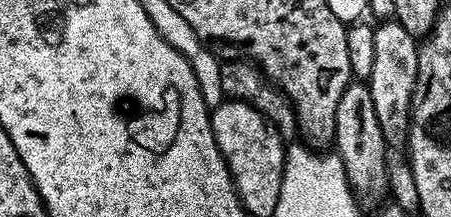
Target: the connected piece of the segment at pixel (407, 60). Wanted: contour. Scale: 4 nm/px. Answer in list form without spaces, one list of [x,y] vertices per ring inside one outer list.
[[[385,20],[375,25],[374,34],[374,70],[366,82],[374,98],[374,110],[385,140],[392,146],[404,146],[408,143],[408,122],[412,110],[412,95],[418,78],[418,54],[420,44],[417,37],[395,20]]]

